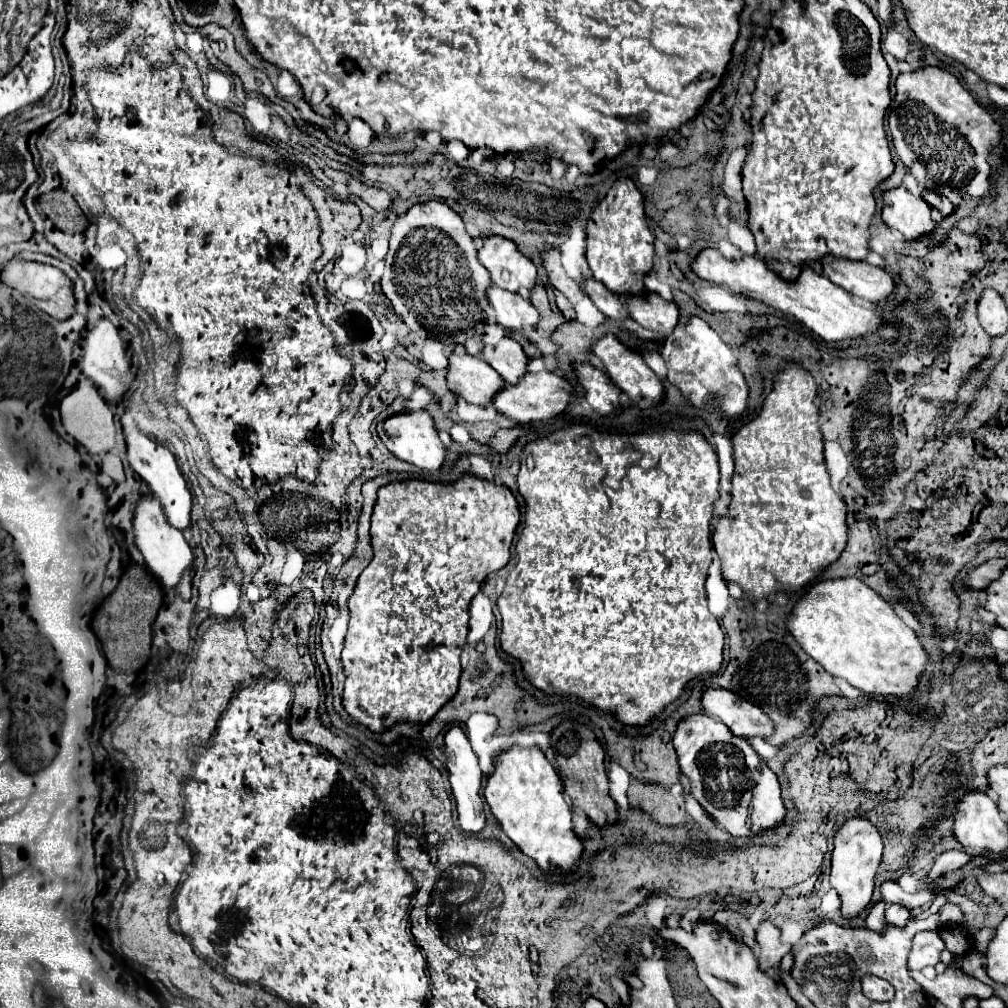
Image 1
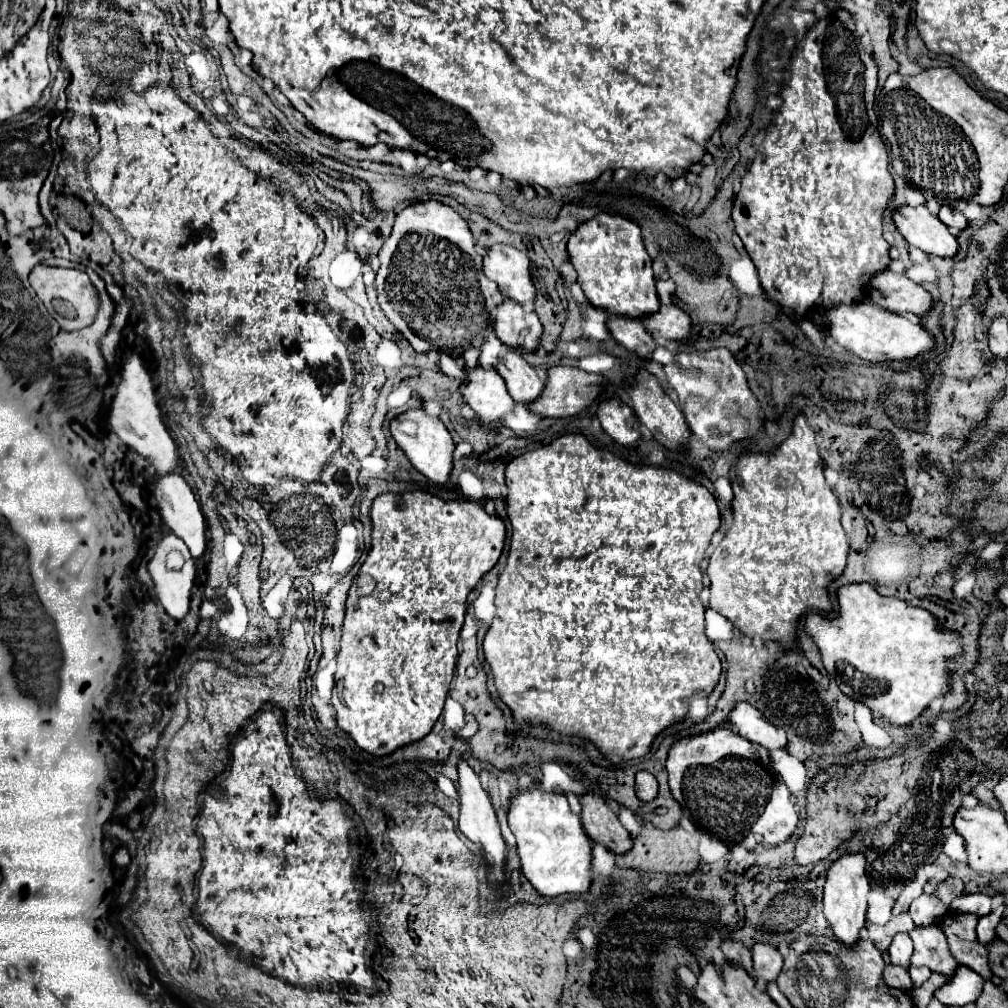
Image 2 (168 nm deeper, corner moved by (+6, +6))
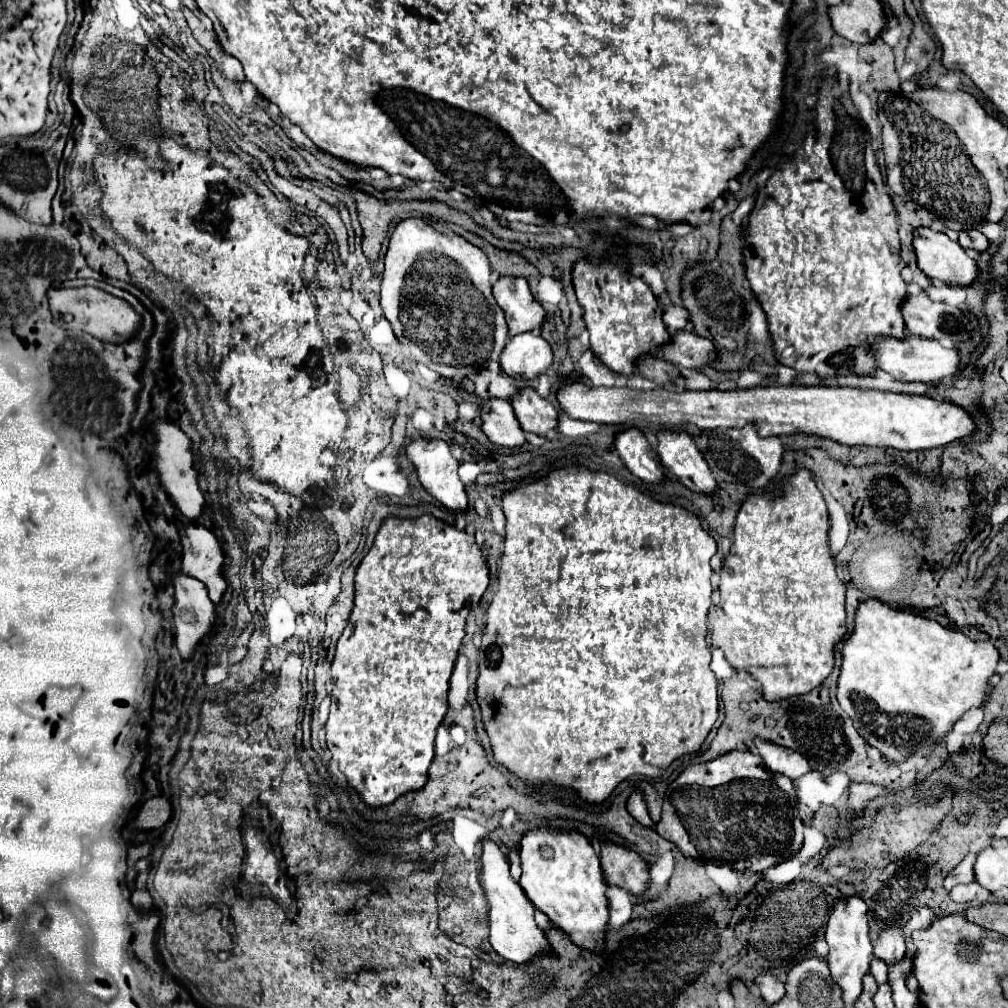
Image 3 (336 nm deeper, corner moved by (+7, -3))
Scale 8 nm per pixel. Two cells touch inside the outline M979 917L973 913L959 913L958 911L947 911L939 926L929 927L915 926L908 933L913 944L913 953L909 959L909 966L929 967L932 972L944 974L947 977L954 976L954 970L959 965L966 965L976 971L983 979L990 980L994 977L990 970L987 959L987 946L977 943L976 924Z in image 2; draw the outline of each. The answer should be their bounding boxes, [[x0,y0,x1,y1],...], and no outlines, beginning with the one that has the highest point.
[[939,911,994,979],[908,926,959,978]]

